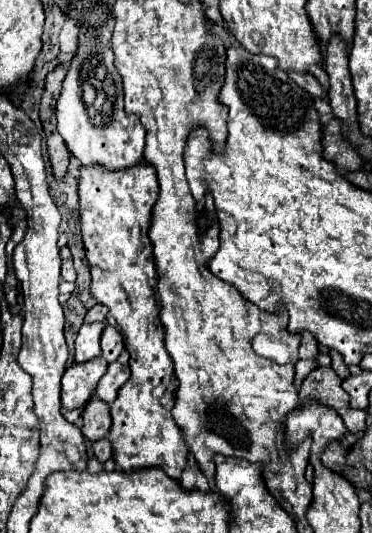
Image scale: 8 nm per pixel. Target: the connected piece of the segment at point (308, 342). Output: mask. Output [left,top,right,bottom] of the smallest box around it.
[299,330,319,358]

